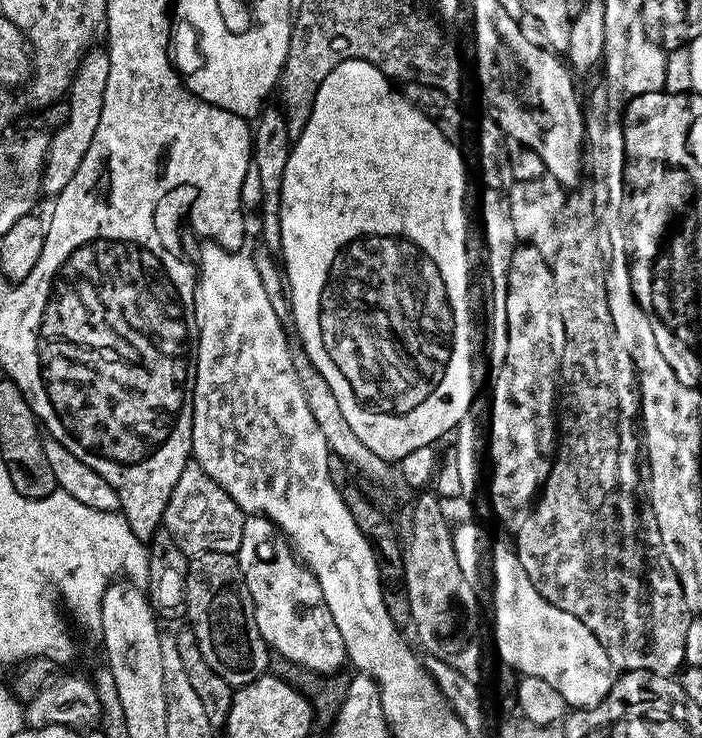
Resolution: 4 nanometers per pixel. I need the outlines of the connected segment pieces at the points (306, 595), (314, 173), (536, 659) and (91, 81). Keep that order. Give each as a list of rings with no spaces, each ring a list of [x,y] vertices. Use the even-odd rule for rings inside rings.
[[[249,515],[244,522],[238,559],[254,602],[254,618],[258,622],[258,634],[262,634],[269,649],[284,654],[291,661],[312,672],[339,673],[348,660],[342,634],[338,634],[338,626],[334,626],[334,614],[330,614],[330,606],[326,606],[326,598],[322,598],[322,586],[318,586],[314,574],[309,568],[304,567],[296,553],[292,551],[292,546],[284,539],[283,532],[265,516]]]
[[[343,60],[330,70],[330,74],[326,74],[316,91],[306,126],[292,144],[286,174],[282,174],[282,234],[278,252],[284,255],[282,271],[290,297],[290,320],[296,323],[293,324],[294,331],[300,335],[302,346],[316,367],[317,377],[334,390],[338,407],[350,430],[358,434],[358,442],[362,442],[366,450],[374,450],[379,458],[399,462],[406,458],[406,454],[418,450],[418,446],[435,445],[436,440],[442,439],[447,432],[449,435],[478,396],[476,351],[480,348],[480,328],[476,325],[476,312],[472,309],[472,267],[476,264],[478,236],[476,232],[472,233],[473,209],[472,212],[468,209],[470,168],[465,153],[446,134],[442,134],[442,130],[438,130],[438,126],[434,126],[434,122],[426,118],[426,114],[422,114],[403,91],[395,92],[392,87],[393,81],[365,60]]]
[[[474,522],[457,523],[452,533],[454,554],[458,558],[458,566],[462,566],[462,574],[466,574],[466,582],[476,589],[477,593],[484,594],[488,588],[490,608],[490,632],[494,637],[494,652],[501,656],[503,663],[515,668],[520,676],[537,676],[546,678],[562,698],[566,698],[569,709],[593,708],[610,694],[616,681],[618,670],[612,664],[608,652],[598,642],[598,638],[585,626],[581,620],[574,618],[574,614],[566,614],[566,610],[558,610],[530,582],[526,570],[522,570],[522,562],[517,558],[515,551],[504,544],[495,544],[482,529]]]
[[[89,50],[82,58],[78,70],[68,87],[66,97],[70,106],[70,118],[62,127],[51,133],[48,141],[48,158],[44,166],[42,188],[52,198],[60,195],[61,190],[74,178],[74,170],[82,166],[82,158],[86,158],[86,150],[90,150],[90,142],[94,139],[94,130],[98,130],[98,122],[102,118],[102,102],[106,98],[106,81],[110,78],[110,58],[107,51]]]

